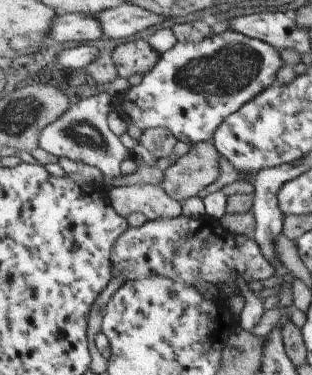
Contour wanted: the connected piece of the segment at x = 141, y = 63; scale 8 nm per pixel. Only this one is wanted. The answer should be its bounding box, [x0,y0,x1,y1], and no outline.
[112,39,160,79]

